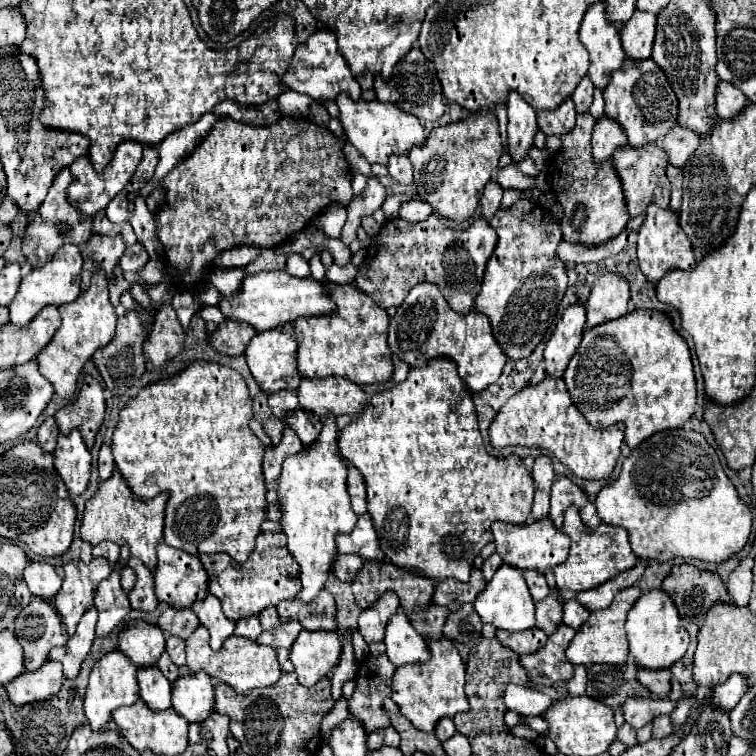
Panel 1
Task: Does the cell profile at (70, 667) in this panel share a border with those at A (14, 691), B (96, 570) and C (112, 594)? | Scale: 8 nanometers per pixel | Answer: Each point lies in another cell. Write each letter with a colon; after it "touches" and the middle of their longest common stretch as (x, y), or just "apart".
A: touches (60, 665)
B: touches (80, 620)
C: touches (97, 620)

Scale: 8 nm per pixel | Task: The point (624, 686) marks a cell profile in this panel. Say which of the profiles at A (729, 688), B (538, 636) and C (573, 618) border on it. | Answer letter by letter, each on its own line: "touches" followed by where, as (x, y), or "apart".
A: apart
B: apart
C: apart

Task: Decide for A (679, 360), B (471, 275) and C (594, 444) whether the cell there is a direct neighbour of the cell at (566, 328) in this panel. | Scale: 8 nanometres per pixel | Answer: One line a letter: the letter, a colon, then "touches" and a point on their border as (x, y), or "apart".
A: touches (574, 354)
B: apart
C: touches (554, 377)

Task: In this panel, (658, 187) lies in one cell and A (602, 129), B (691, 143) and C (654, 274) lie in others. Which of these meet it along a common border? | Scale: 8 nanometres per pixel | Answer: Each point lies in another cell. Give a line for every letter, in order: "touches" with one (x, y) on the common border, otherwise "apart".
A: touches (616, 150)
B: touches (664, 153)
C: touches (656, 205)

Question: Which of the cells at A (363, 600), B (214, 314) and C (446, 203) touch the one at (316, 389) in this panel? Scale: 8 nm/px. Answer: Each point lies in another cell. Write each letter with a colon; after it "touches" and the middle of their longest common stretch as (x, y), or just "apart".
A: apart
B: apart
C: apart

